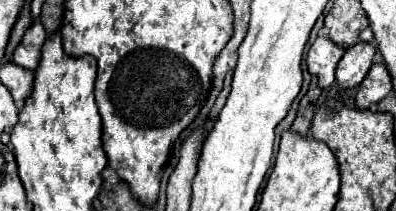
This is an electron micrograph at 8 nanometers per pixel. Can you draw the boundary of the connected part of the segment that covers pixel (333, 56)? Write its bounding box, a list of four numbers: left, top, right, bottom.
[307,36,345,88]

